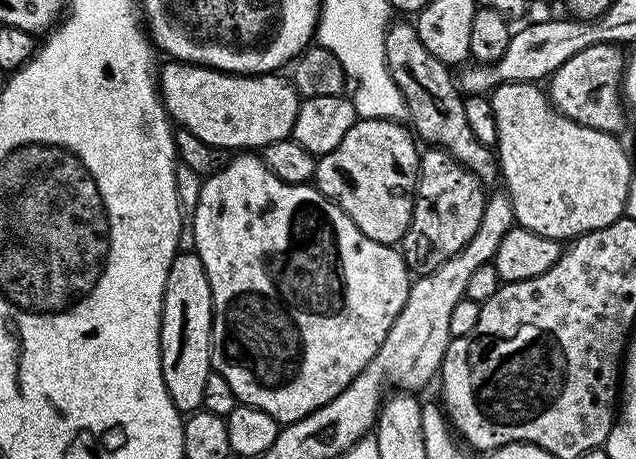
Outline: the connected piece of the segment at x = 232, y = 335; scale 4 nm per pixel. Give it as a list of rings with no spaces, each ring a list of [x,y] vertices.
[[[239,152],[232,158],[235,158],[232,162],[231,159],[224,161],[216,174],[203,178],[201,196],[197,196],[193,216],[194,253],[199,255],[201,264],[205,264],[211,289],[211,365],[214,373],[229,380],[229,388],[233,388],[242,405],[261,408],[261,412],[269,412],[269,416],[281,424],[296,422],[309,416],[309,412],[329,404],[329,400],[336,398],[362,372],[365,364],[373,360],[409,296],[413,278],[403,262],[402,253],[395,246],[383,246],[377,240],[369,240],[369,236],[362,234],[357,224],[345,216],[343,209],[330,202],[314,185],[281,180],[269,172],[262,157],[255,152]]]

